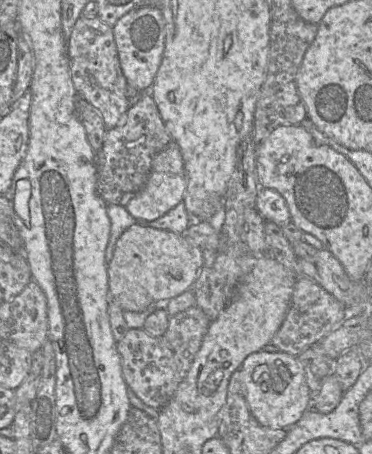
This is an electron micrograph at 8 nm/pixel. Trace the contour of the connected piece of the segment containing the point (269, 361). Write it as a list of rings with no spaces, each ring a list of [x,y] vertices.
[[[258,351],[248,355],[239,370],[243,375],[248,407],[261,425],[273,429],[288,429],[311,406],[311,391],[306,374],[295,356],[283,351]]]

